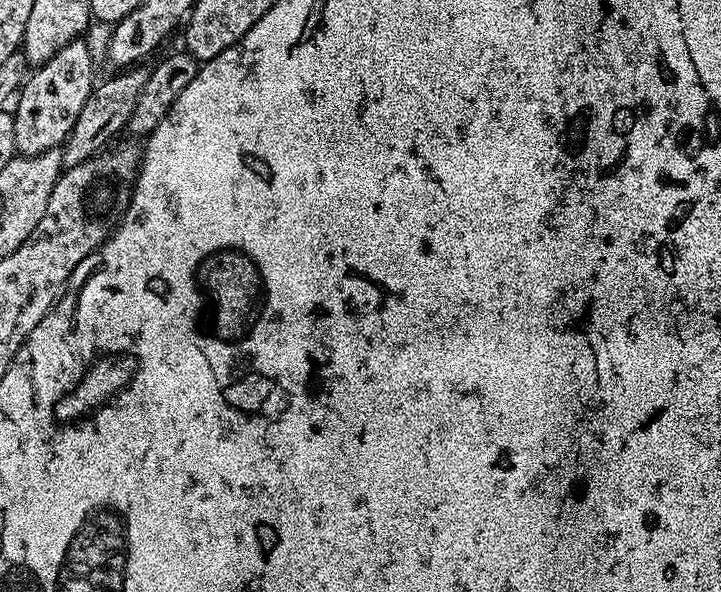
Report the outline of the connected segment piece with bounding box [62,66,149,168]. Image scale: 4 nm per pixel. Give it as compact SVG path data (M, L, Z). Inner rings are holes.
M132 66L127 70L117 71L116 76L104 80L93 87L92 92L86 98L86 106L78 113L78 122L74 122L74 130L64 139L62 145L62 162L65 168L73 168L82 162L86 162L92 156L103 152L117 139L116 135L127 129L128 122L134 112L134 106L138 106L138 98L142 86L146 86L146 78L149 69L144 66Z

